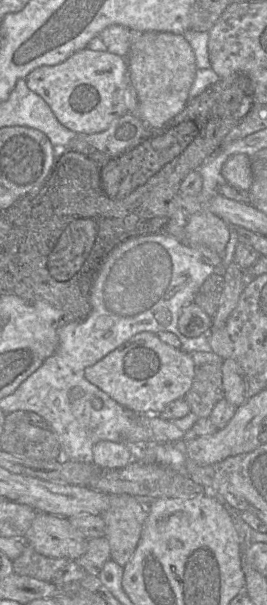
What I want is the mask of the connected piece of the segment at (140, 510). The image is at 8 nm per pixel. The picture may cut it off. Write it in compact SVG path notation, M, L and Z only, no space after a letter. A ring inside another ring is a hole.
M128 494L113 495L110 505L101 516L105 522L105 537L109 542L111 559L124 567L133 556L141 537L148 509L142 500Z

